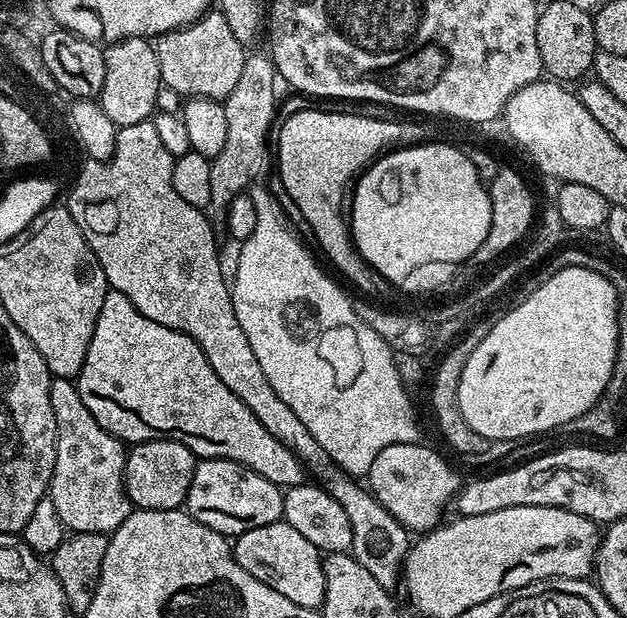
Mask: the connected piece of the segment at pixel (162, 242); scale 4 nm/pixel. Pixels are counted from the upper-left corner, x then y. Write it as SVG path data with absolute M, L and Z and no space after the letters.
M154 119L119 129L115 149L108 160L88 159L86 163L65 199L65 207L73 214L73 222L81 226L81 234L85 242L89 242L93 254L97 254L97 262L101 262L101 270L105 270L108 285L125 294L145 318L153 318L153 322L161 322L161 326L169 326L196 340L205 358L209 358L209 366L213 366L217 378L221 378L221 382L225 382L225 386L253 410L257 422L261 422L277 442L289 446L308 469L330 469L332 462L327 451L317 446L301 418L297 418L297 414L277 398L277 390L269 386L269 378L265 378L265 370L261 370L261 362L257 362L257 354L253 354L253 346L249 346L249 338L245 338L245 330L241 330L241 322L237 322L229 280L223 277L223 268L219 265L215 232L203 217L206 216L204 209L189 206L189 202L173 190L175 157L161 143Z

